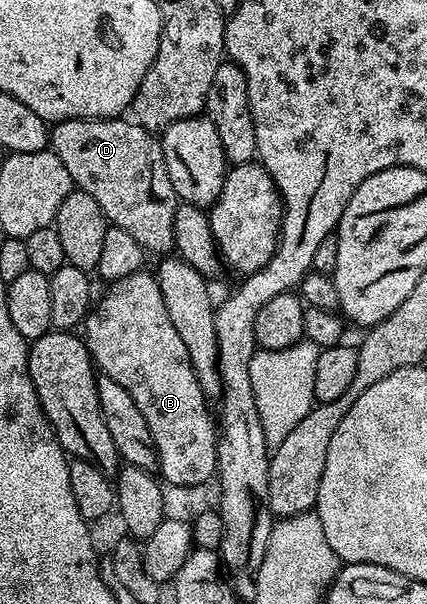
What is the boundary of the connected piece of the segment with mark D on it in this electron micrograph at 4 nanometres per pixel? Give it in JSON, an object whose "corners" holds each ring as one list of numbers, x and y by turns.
{"corners":[[121,117,107,120,65,119,50,128,49,147,63,161,74,186,98,201,112,226,126,230,150,254,165,255,174,248,174,217,179,200,167,173,161,140,154,132,136,121]]}

